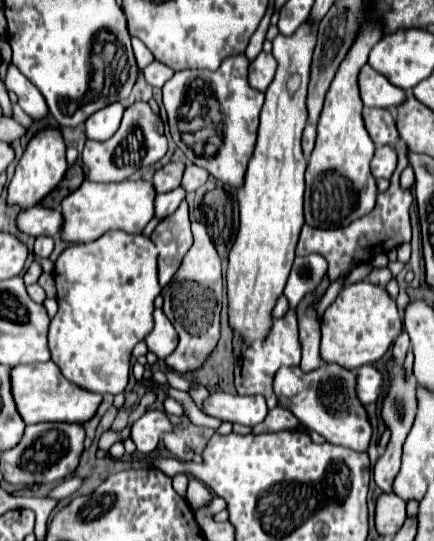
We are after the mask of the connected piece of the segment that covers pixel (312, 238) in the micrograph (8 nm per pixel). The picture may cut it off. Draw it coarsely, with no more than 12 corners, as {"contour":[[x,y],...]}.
{"contour":[[399,175],[369,215],[339,229],[303,225],[296,256],[323,255],[331,283],[411,241],[411,189]]}

